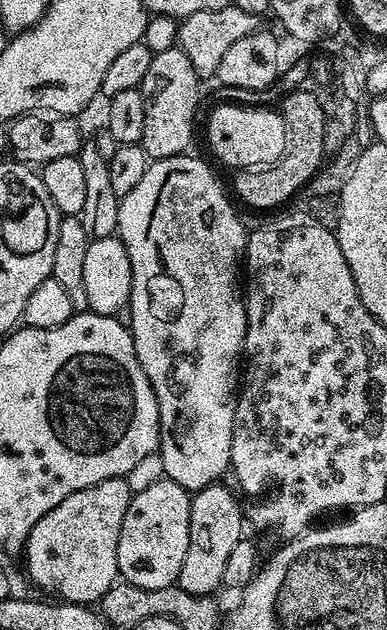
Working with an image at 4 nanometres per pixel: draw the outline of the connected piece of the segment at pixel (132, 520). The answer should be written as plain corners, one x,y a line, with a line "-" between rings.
166,479
145,486
132,496
117,539
117,567
126,584
146,589
176,584
189,546
191,498
188,490

